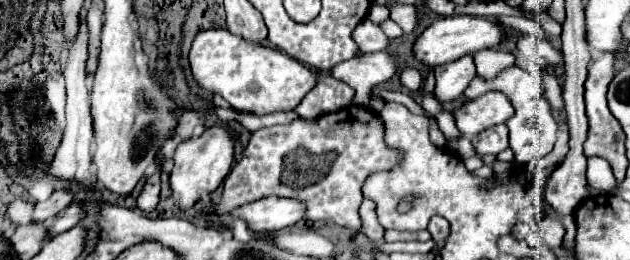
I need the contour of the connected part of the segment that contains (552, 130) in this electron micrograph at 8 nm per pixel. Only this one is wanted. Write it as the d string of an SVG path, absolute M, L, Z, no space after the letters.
M511 66L507 70L503 70L495 80L485 82L479 76L473 78L473 82L469 84L469 88L463 92L467 100L475 100L481 94L487 94L489 90L499 90L505 96L509 96L509 100L515 106L515 116L511 120L507 120L507 128L509 128L509 148L515 154L515 162L517 164L525 164L531 160L539 160L543 156L547 156L553 150L555 144L555 136L557 136L557 122L551 116L549 104L547 100L541 96L543 88L541 82L535 76L529 76L525 70L521 70L519 66Z

